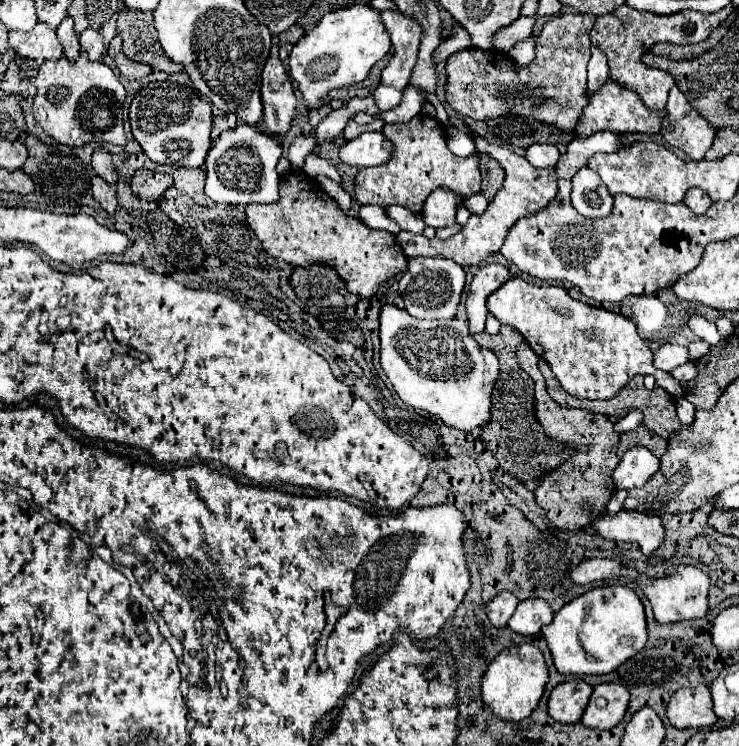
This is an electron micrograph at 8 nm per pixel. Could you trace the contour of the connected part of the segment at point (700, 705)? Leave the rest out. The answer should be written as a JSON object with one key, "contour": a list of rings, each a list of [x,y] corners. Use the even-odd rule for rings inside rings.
{"contour":[[[708,685],[676,691],[666,707],[666,715],[676,729],[712,727],[718,719],[712,711],[712,697]]]}

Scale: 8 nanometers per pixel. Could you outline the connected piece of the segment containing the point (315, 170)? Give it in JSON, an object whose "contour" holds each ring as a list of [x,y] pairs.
{"contour":[[[308,155],[302,171],[304,171],[308,177],[326,175],[326,177],[330,177],[330,179],[334,179],[334,181],[342,181],[340,175],[338,175],[338,171],[332,171],[332,165],[326,163],[326,161],[324,161],[322,157],[318,157],[318,155]]]}

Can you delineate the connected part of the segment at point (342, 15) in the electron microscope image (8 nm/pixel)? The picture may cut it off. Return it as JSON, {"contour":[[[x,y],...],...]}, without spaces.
{"contour":[[[352,5],[326,13],[318,25],[306,33],[288,57],[290,75],[298,83],[306,107],[320,107],[322,99],[338,87],[364,81],[368,71],[390,51],[390,35],[380,19],[380,11],[370,5]]]}

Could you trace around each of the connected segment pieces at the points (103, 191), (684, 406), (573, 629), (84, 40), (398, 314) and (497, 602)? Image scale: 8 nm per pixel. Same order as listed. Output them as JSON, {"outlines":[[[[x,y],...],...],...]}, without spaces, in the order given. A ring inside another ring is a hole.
{"outlines":[[[[92,177],[92,193],[94,193],[94,199],[100,203],[100,207],[112,215],[114,209],[116,209],[116,189],[112,185],[108,185],[102,177]]],[[[680,397],[680,399],[676,401],[676,411],[678,411],[678,417],[680,417],[682,423],[692,423],[692,421],[694,421],[694,413],[696,413],[696,409],[694,409],[692,403],[686,401],[684,397]]],[[[596,587],[566,603],[554,615],[554,621],[542,629],[542,635],[548,641],[558,673],[604,675],[644,649],[648,639],[644,605],[630,587]]],[[[94,29],[82,31],[80,33],[80,45],[88,53],[88,59],[90,61],[100,61],[102,51],[104,51],[104,45],[102,45],[102,35],[98,31],[94,31]]],[[[384,305],[380,313],[380,363],[392,381],[398,397],[416,409],[422,409],[430,415],[440,417],[448,427],[460,429],[464,433],[474,433],[490,421],[492,407],[492,389],[500,373],[498,357],[478,345],[478,341],[468,333],[468,323],[460,319],[438,319],[438,321],[422,321],[408,311],[398,309],[396,305]]],[[[498,593],[498,595],[486,605],[490,623],[492,623],[494,627],[506,627],[510,615],[516,611],[516,605],[518,605],[516,595],[512,595],[512,593]]]]}

